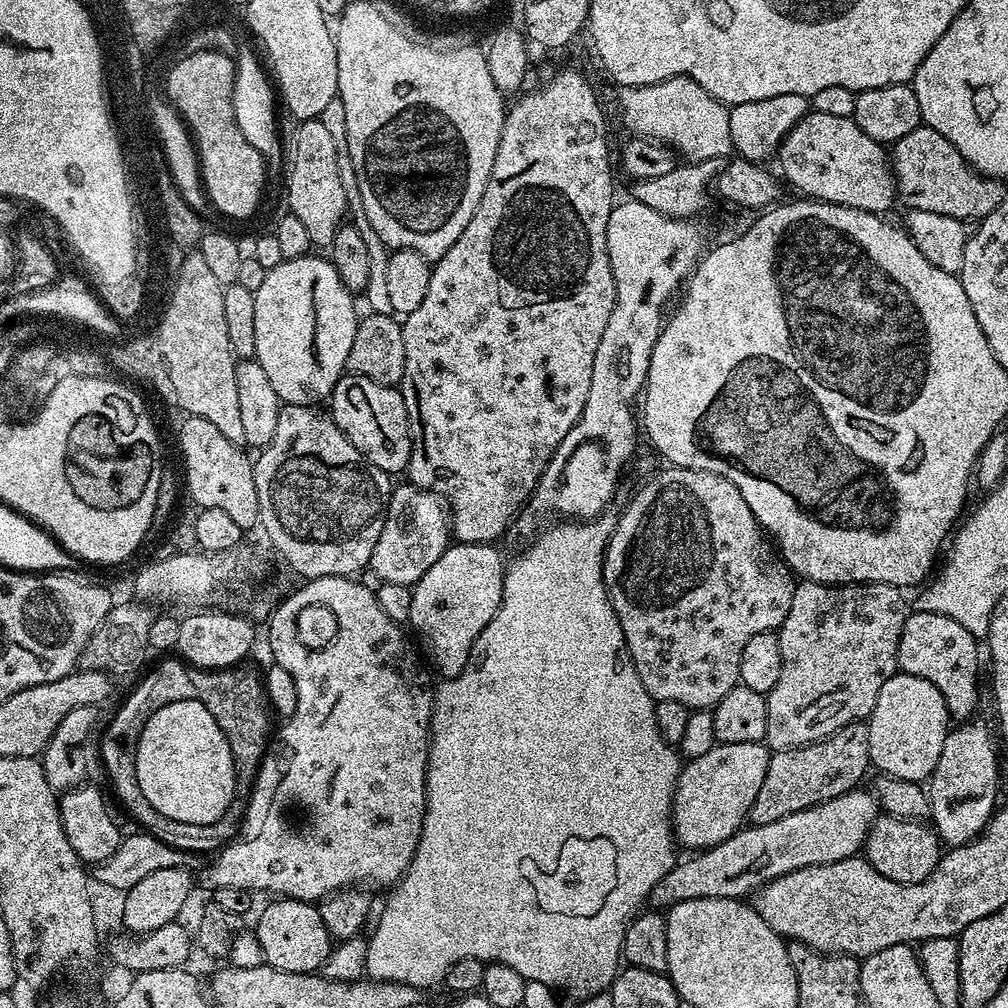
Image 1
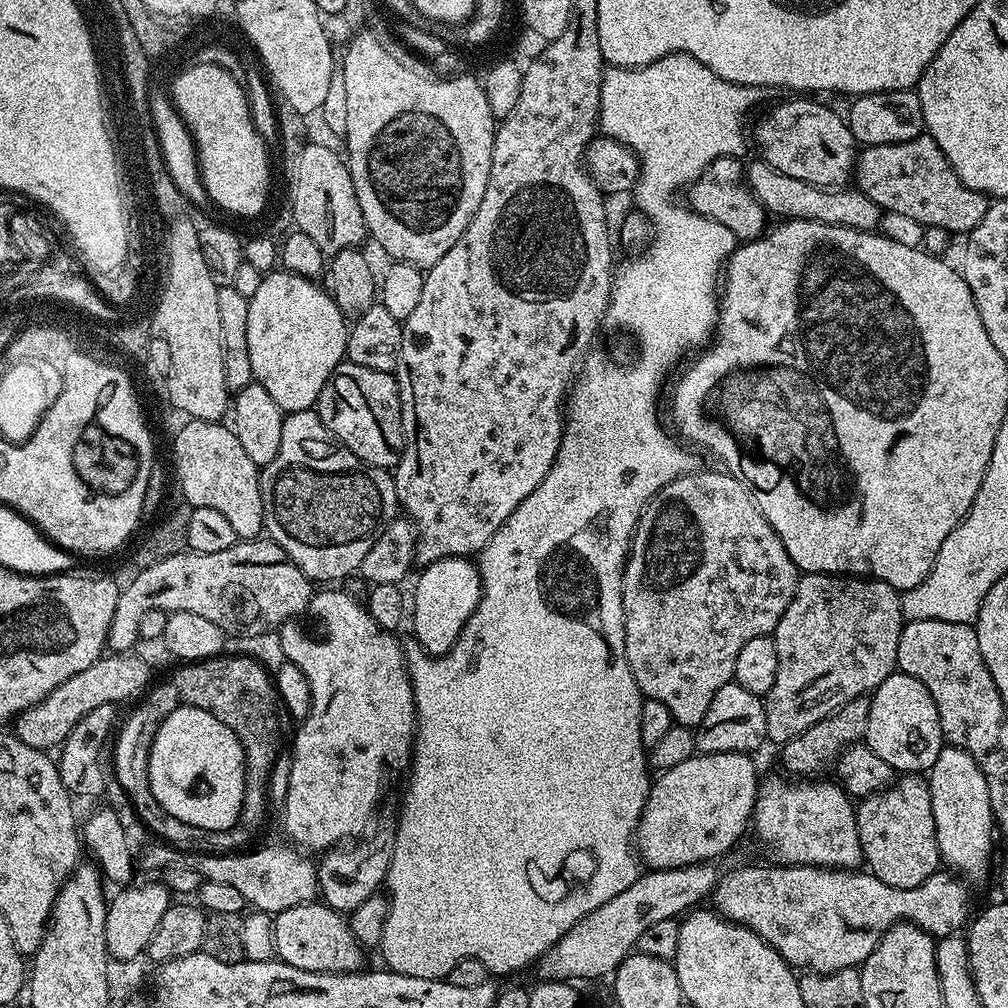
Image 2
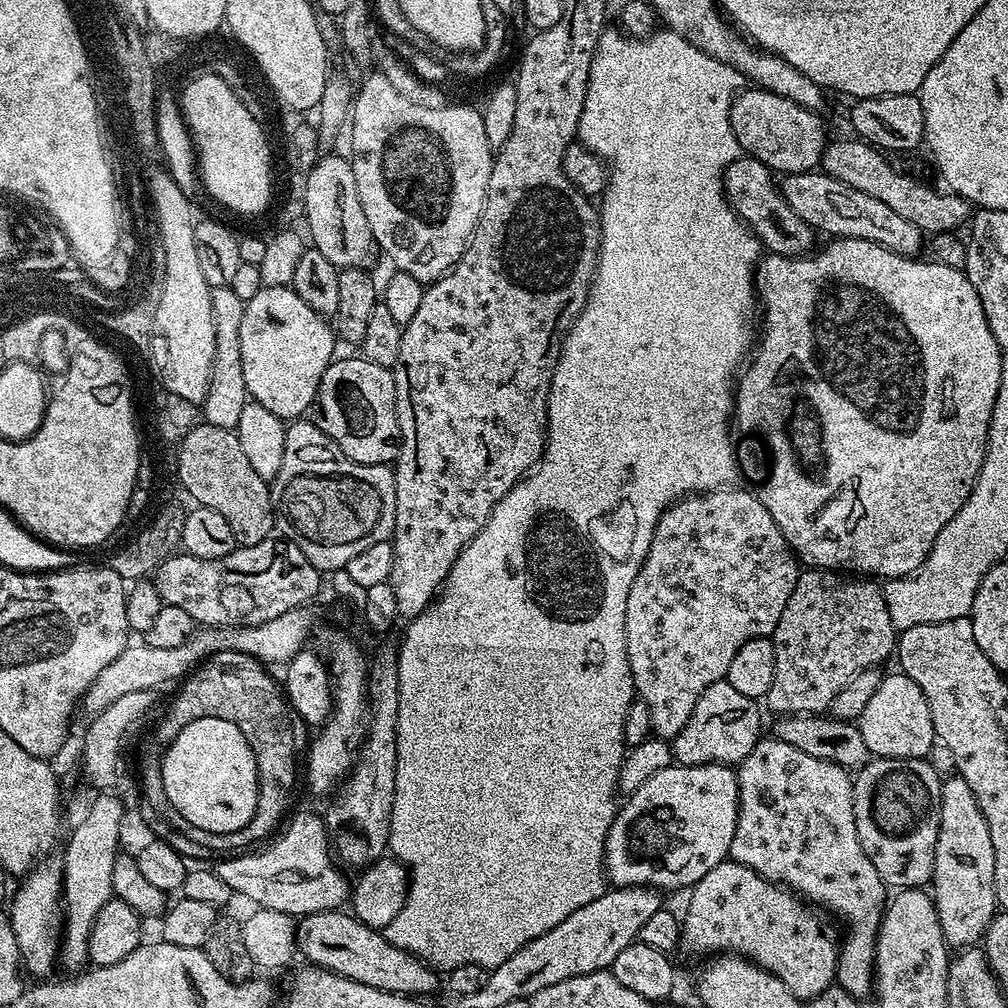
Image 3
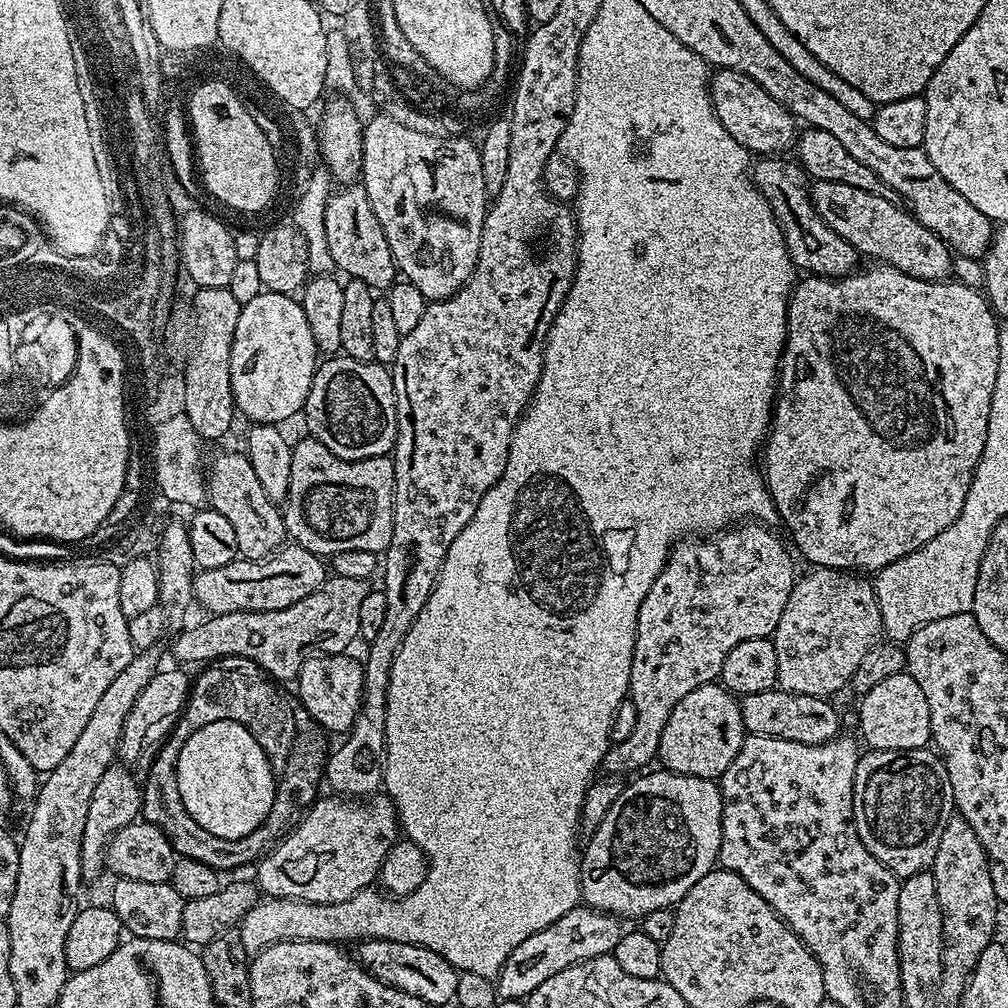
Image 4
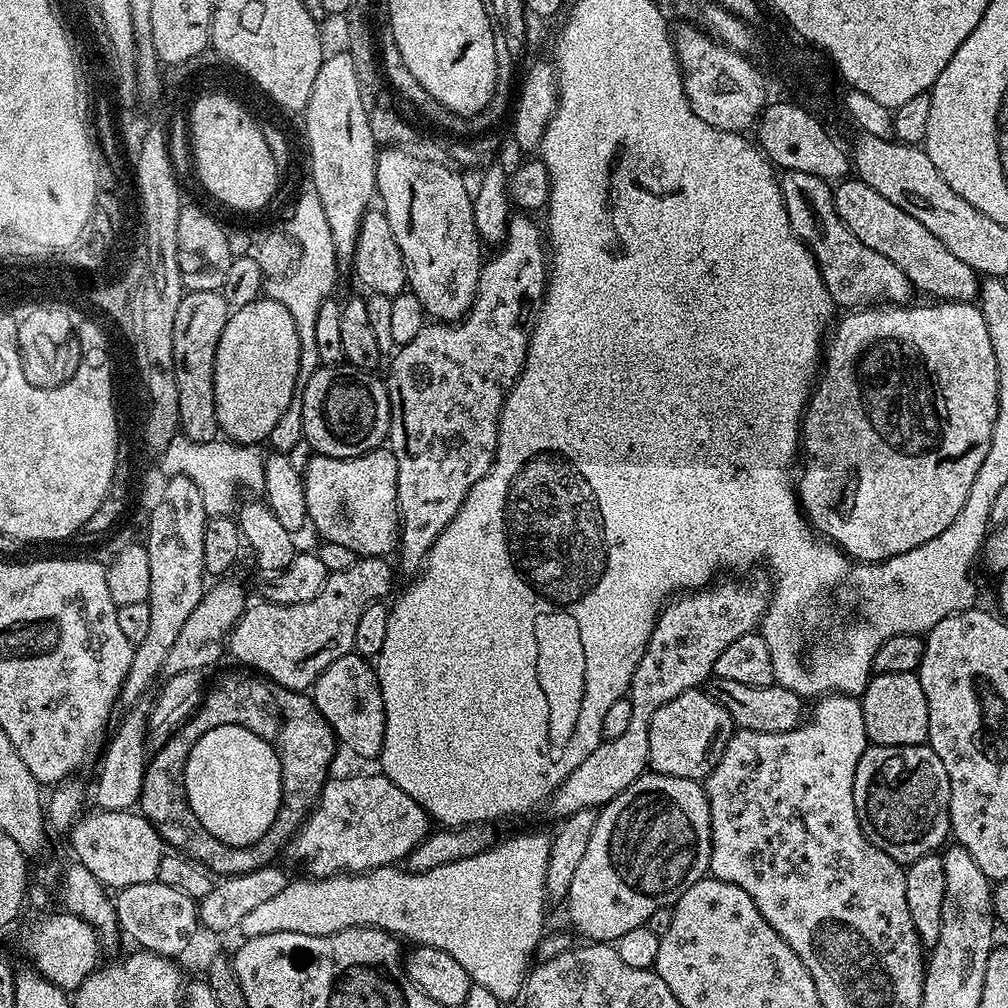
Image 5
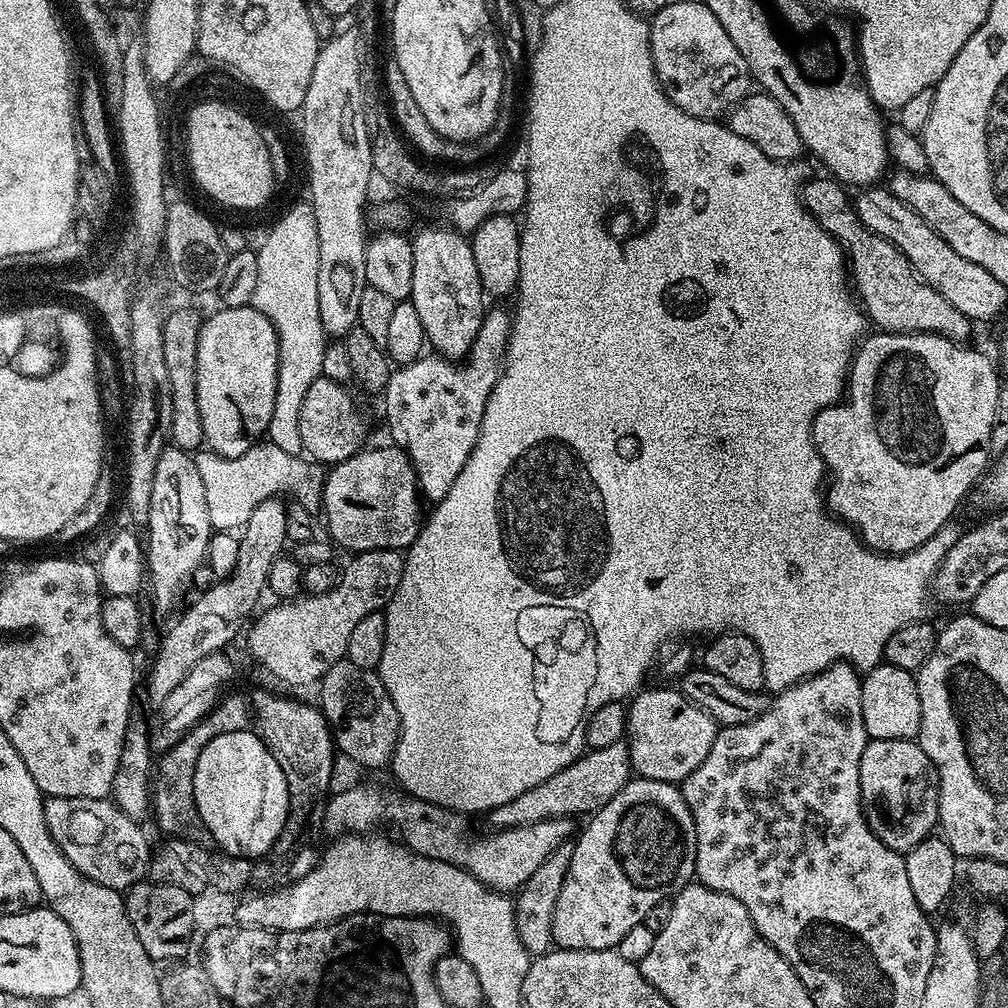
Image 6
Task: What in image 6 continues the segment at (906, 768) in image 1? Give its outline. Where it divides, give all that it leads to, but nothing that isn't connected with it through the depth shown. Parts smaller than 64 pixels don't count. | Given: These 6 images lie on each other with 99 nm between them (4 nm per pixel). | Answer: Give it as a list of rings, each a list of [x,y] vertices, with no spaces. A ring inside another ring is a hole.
[[[883,662],[863,673],[862,722],[869,740],[916,740],[922,726],[922,702],[918,702],[916,677],[898,666]]]

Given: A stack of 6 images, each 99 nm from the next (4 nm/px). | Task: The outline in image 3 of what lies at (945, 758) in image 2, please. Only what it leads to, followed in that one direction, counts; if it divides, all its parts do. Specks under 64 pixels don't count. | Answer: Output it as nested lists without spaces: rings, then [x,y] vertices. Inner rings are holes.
[[[952,774],[952,777],[945,779],[941,783],[942,802],[940,803],[940,825],[938,826],[938,838],[934,845],[934,870],[932,871],[932,879],[930,881],[930,895],[932,901],[936,904],[938,910],[938,918],[942,926],[942,934],[944,935],[944,943],[952,950],[963,950],[979,945],[984,939],[992,917],[997,915],[996,895],[994,894],[994,842],[990,842],[990,826],[986,826],[986,818],[982,814],[982,810],[978,806],[978,798],[974,798],[974,790],[970,790],[970,786],[966,784],[963,778],[958,774]]]

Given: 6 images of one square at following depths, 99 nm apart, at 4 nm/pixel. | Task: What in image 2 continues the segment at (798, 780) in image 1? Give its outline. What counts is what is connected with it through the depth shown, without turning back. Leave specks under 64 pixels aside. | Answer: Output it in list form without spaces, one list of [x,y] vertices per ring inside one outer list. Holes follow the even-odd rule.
[[[859,696],[846,702],[832,715],[822,722],[810,726],[810,730],[802,730],[794,738],[790,738],[779,749],[780,764],[783,771],[792,778],[816,778],[833,767],[840,759],[842,753],[851,744],[859,744],[866,734],[866,722],[870,722],[871,699],[868,696]]]

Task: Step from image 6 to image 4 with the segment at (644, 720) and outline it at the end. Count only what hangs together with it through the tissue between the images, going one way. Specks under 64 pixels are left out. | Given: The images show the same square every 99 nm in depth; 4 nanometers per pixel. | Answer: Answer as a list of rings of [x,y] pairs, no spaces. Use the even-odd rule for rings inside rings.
[[[719,683],[703,684],[698,690],[690,690],[690,694],[674,706],[670,718],[666,718],[658,760],[669,772],[719,781],[726,766],[730,766],[738,750],[742,750],[745,735],[740,700]]]

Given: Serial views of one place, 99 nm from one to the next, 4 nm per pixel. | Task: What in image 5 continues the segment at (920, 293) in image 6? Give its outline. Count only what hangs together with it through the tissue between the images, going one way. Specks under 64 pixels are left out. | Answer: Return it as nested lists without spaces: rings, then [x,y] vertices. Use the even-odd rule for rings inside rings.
[[[784,172],[779,177],[780,193],[790,218],[794,234],[812,252],[820,271],[822,282],[830,294],[833,305],[840,310],[855,310],[875,305],[877,302],[907,305],[913,299],[914,289],[910,278],[885,258],[878,250],[870,250],[858,242],[854,234],[838,218],[831,183],[814,174]],[[909,299],[909,300],[908,300]]]

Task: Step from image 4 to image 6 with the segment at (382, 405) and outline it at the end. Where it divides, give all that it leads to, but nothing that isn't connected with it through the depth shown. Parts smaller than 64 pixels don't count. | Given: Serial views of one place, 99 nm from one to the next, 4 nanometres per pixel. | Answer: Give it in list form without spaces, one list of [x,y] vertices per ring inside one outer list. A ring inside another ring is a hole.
[[[322,375],[311,383],[310,390],[303,399],[300,422],[303,451],[324,466],[341,464],[346,458],[361,451],[366,444],[364,439],[368,436],[368,428],[364,425],[364,416],[356,409],[356,404],[347,391],[349,389],[345,385]]]

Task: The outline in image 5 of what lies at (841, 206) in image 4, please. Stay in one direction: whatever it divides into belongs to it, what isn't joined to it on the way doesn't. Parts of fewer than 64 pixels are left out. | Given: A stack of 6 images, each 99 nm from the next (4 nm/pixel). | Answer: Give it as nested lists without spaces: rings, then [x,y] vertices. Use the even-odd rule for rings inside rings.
[[[845,178],[835,185],[832,197],[838,218],[858,238],[870,246],[870,250],[878,250],[885,258],[890,258],[906,278],[910,278],[913,289],[917,293],[925,292],[925,297],[935,298],[940,302],[967,304],[975,301],[980,294],[980,276],[966,262],[962,262],[918,218],[910,218],[906,210],[898,210],[894,202],[882,198],[866,182],[855,178]]]

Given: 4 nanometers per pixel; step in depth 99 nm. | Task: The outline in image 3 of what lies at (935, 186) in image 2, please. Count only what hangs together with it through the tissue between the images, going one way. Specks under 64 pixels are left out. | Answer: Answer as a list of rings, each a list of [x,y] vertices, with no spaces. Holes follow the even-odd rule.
[[[859,138],[851,139],[833,139],[825,147],[824,157],[820,160],[820,168],[830,178],[854,190],[862,190],[862,194],[870,194],[870,198],[878,198],[878,202],[890,206],[890,210],[895,210],[901,218],[906,218],[906,222],[914,222],[914,226],[918,226],[925,234],[956,232],[960,230],[960,227],[963,229],[969,223],[974,208],[967,200],[963,200],[961,196],[951,191],[939,192],[938,189],[931,188],[926,181],[919,180],[918,177],[911,176],[910,173],[903,172],[900,168],[895,168],[888,161],[891,159],[881,149],[865,144]]]

